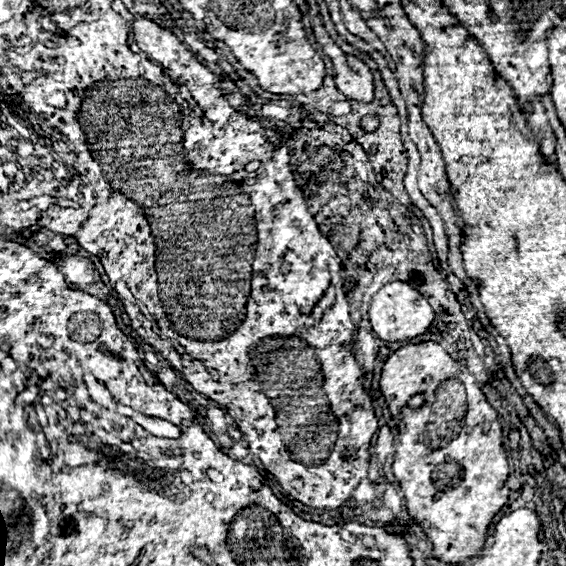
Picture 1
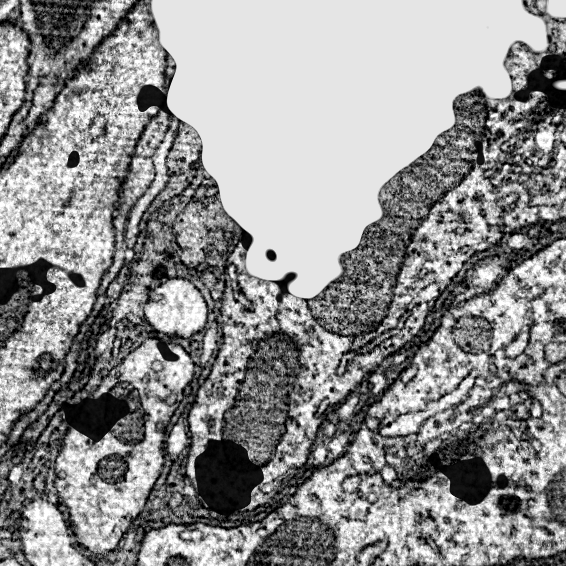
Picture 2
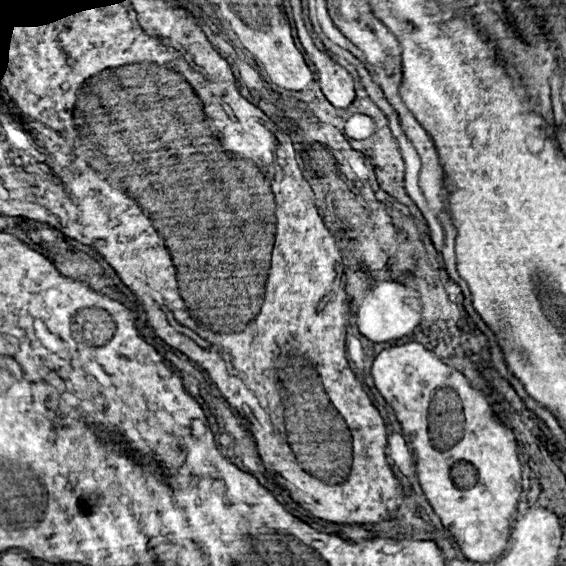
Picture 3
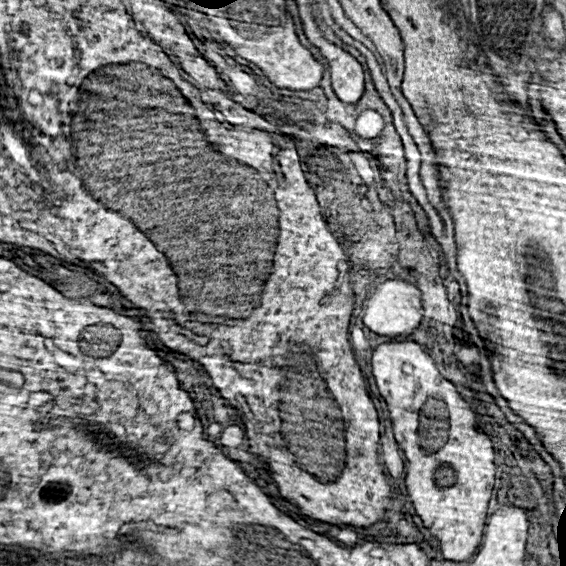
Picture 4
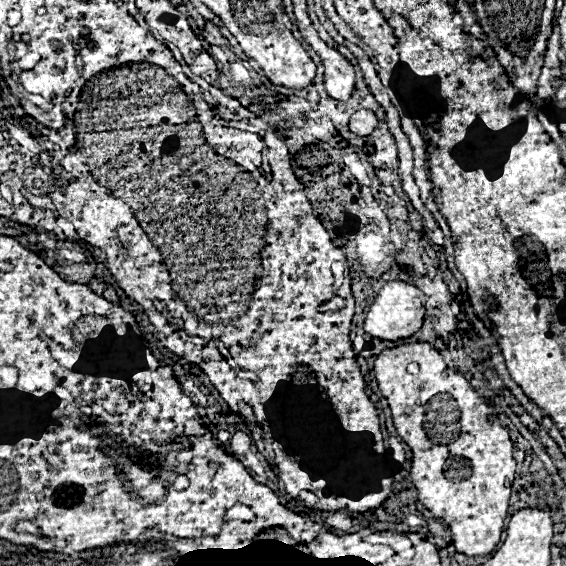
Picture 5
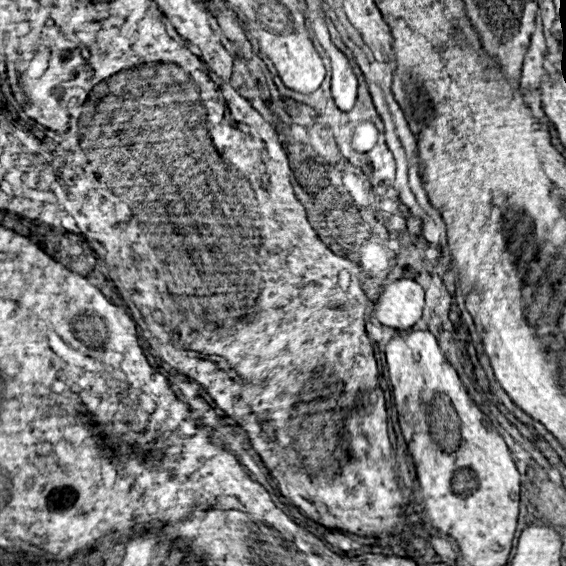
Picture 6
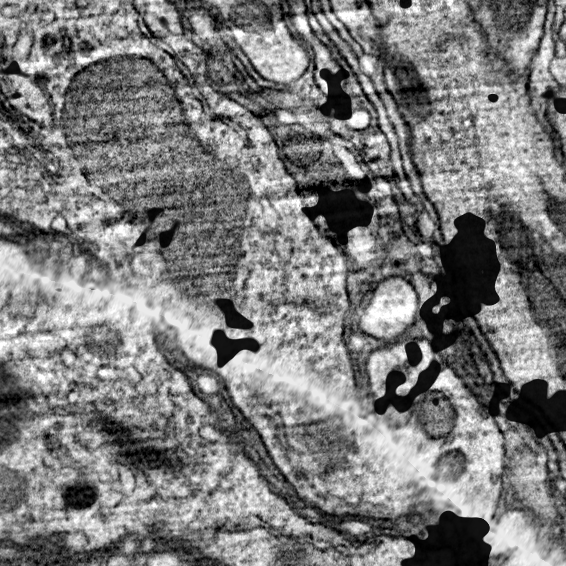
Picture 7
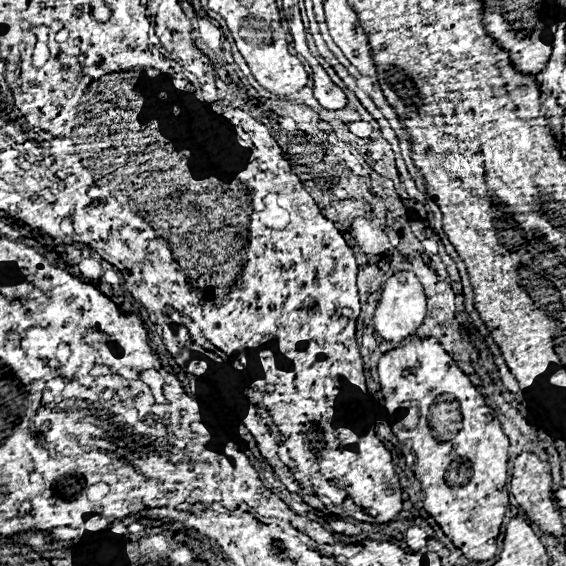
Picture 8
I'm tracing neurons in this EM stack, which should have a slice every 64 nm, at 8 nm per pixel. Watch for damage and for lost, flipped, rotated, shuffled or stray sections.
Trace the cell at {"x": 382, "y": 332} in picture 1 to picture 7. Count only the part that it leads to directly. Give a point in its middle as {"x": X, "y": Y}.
{"x": 393, "y": 306}

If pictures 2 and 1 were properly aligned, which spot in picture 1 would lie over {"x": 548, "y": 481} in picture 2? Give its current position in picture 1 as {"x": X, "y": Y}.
{"x": 32, "y": 501}

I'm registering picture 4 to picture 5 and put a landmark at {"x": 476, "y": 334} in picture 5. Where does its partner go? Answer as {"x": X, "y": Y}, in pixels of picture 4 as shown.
{"x": 470, "y": 343}

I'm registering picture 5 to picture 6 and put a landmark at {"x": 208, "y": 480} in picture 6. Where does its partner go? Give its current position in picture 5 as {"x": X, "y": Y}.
{"x": 220, "y": 492}

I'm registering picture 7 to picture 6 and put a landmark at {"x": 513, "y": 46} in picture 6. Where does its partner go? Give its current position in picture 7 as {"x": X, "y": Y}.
{"x": 521, "y": 49}

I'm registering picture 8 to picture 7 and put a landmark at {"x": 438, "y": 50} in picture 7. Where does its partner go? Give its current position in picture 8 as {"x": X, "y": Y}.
{"x": 442, "y": 67}

